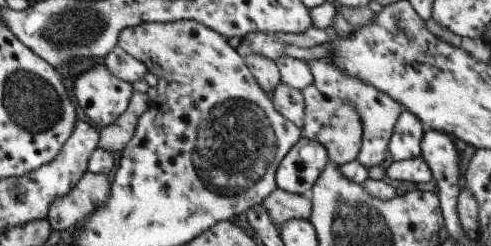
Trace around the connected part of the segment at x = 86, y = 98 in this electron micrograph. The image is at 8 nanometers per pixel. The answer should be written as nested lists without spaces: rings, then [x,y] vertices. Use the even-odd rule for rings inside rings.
[[[95,64],[74,80],[74,96],[82,112],[100,126],[112,124],[126,112],[133,92],[132,83],[114,77],[105,64]]]

